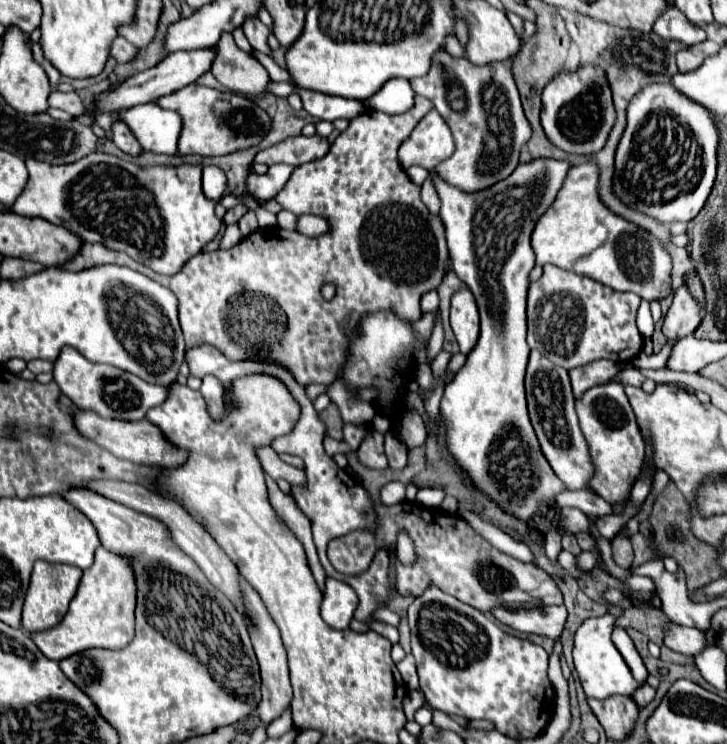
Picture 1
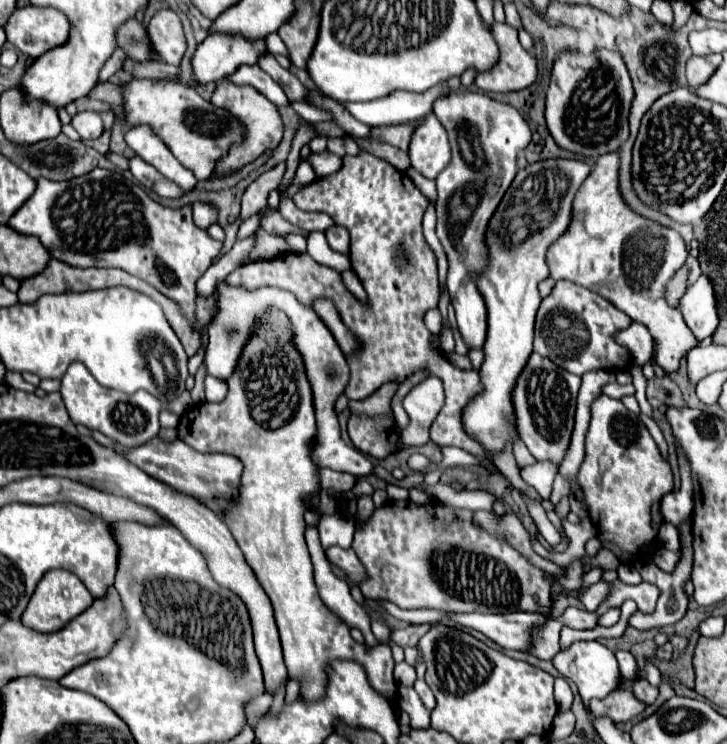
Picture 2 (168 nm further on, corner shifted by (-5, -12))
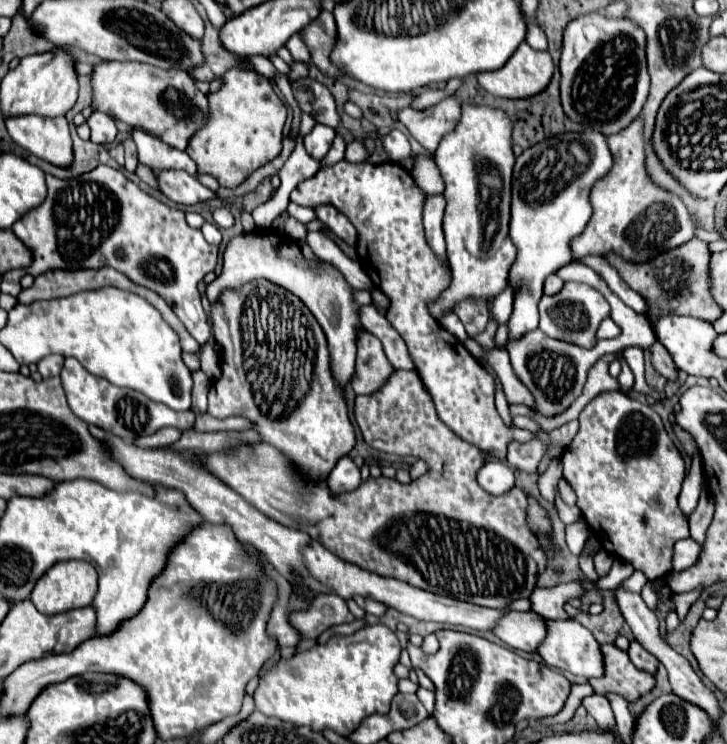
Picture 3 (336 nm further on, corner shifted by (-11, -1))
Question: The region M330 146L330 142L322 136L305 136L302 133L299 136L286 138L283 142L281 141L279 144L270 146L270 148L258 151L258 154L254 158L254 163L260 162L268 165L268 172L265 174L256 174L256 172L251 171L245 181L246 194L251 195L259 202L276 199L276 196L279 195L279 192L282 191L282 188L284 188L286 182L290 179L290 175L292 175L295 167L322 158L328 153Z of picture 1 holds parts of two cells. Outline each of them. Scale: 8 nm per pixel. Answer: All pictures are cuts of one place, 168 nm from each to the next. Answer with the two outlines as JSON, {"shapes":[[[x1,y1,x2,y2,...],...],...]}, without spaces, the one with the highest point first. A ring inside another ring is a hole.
{"shapes":[[[302,133,258,151,254,163,260,162,269,167,275,164,289,164,289,166,297,167,322,158,328,153,330,146,330,142,322,136,305,136]],[[275,164,268,167,268,172,265,174,251,171,245,181,246,194,259,202,276,199,294,170,295,166,289,164]]]}

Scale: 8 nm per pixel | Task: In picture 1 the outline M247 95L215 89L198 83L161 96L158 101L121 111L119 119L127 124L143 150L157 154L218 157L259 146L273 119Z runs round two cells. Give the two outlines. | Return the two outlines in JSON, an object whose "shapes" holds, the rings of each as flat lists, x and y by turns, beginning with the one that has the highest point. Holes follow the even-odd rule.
{"shapes":[[[192,83,174,93,168,93,167,96,161,96,157,103,161,108,180,114,184,122,177,153,218,157,259,146,267,131,272,130,273,119,268,116,266,110,258,106,255,99,232,91]],[[155,101,121,111,119,119,127,124,143,150,164,155,177,153,184,124,180,114,161,108]]]}

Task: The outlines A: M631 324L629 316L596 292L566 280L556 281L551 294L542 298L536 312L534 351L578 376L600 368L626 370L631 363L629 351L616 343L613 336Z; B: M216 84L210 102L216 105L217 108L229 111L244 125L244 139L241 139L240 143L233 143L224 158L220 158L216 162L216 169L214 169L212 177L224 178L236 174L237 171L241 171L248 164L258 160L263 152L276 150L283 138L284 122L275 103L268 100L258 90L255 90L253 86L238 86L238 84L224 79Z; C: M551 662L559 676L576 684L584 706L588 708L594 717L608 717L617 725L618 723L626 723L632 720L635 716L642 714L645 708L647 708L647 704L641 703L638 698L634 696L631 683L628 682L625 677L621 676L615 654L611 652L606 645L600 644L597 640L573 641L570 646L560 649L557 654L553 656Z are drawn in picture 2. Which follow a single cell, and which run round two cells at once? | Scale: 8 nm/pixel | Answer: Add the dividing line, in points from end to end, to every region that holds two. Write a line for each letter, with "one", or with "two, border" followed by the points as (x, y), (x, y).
A: one
B: one
C: two, border (621, 676), (619, 685), (612, 692), (603, 698), (593, 698), (587, 707)

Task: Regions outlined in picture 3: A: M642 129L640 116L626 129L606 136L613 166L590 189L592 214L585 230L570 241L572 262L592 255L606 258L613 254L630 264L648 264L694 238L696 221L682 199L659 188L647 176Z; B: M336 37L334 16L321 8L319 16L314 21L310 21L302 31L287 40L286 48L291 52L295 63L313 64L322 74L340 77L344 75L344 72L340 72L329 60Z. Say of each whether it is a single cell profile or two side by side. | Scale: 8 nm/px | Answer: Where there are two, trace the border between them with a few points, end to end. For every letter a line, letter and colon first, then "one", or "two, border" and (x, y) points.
A: one
B: two, border (298, 34), (309, 53), (310, 63)

